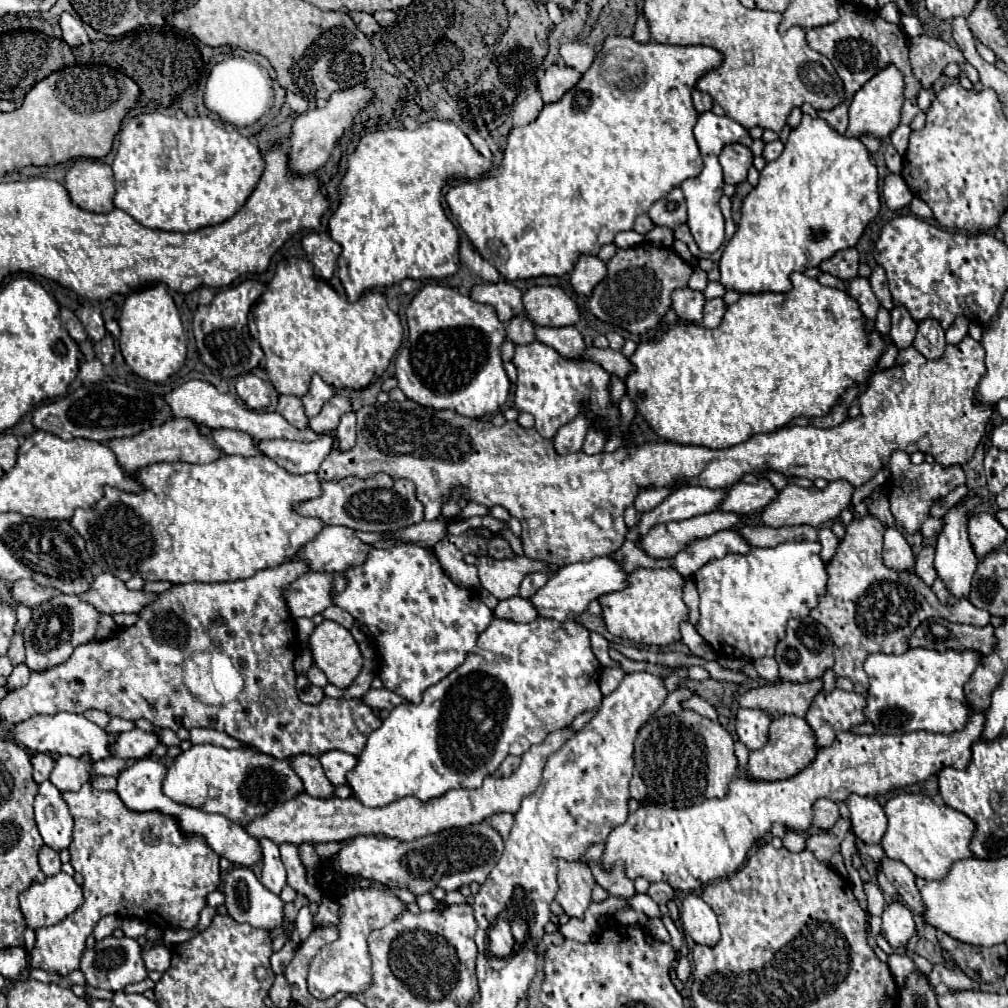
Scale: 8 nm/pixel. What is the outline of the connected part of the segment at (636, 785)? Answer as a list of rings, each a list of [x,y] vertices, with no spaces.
[[[638,774],[630,780],[630,794],[634,800],[642,800],[646,796],[646,786]]]

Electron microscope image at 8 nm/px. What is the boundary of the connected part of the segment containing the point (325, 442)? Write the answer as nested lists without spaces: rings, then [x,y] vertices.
[[[322,434],[312,442],[292,442],[292,440],[262,440],[258,448],[264,456],[272,458],[278,466],[292,474],[318,472],[322,460],[330,454],[334,446],[334,434]]]

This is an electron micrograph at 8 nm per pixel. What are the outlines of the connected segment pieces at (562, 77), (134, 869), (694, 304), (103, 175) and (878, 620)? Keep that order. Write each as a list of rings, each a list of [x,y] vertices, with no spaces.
[[[550,66],[544,76],[540,78],[540,92],[542,92],[542,100],[546,104],[550,102],[558,102],[562,98],[562,94],[566,94],[568,90],[572,90],[578,80],[582,78],[582,72],[570,68],[570,66]]]
[[[90,784],[82,786],[82,790],[78,790],[78,792],[62,792],[62,798],[64,798],[64,802],[68,802],[70,814],[74,818],[74,840],[72,840],[68,850],[70,850],[70,856],[72,856],[70,862],[72,862],[74,870],[84,876],[84,884],[82,884],[84,906],[80,910],[76,910],[74,914],[70,914],[68,918],[64,918],[60,924],[44,926],[44,928],[36,930],[36,944],[30,950],[30,966],[32,968],[42,968],[46,972],[52,972],[52,974],[58,974],[58,976],[66,978],[72,970],[78,968],[80,954],[82,954],[82,950],[86,946],[86,938],[92,934],[92,930],[98,924],[98,920],[102,916],[106,916],[106,914],[116,914],[118,918],[140,918],[140,920],[146,920],[148,924],[154,924],[156,928],[164,928],[164,930],[166,928],[194,928],[198,924],[200,912],[206,906],[208,894],[214,892],[220,886],[220,868],[218,868],[220,856],[214,854],[214,850],[210,850],[210,846],[206,846],[206,842],[202,842],[202,838],[182,838],[182,834],[178,834],[178,826],[174,826],[174,818],[166,818],[166,814],[154,814],[154,810],[150,810],[146,814],[138,814],[134,810],[126,810],[124,802],[118,798],[116,792],[100,792],[100,790],[92,788]]]
[[[680,288],[680,290],[674,290],[674,294],[672,294],[672,308],[686,322],[700,324],[702,322],[704,304],[706,304],[706,298],[698,290]]]
[[[80,158],[66,174],[64,186],[74,206],[88,212],[110,212],[114,208],[112,168],[98,160]]]
[[[874,516],[854,518],[846,526],[846,536],[844,536],[836,556],[828,562],[828,568],[826,568],[828,570],[828,598],[822,598],[820,604],[810,612],[810,616],[816,622],[824,624],[832,634],[834,656],[836,656],[836,664],[832,670],[836,672],[836,676],[850,678],[854,682],[854,692],[858,692],[858,694],[866,694],[866,690],[868,690],[866,672],[862,668],[868,654],[872,654],[872,652],[904,654],[908,650],[910,634],[918,628],[918,624],[922,620],[932,618],[932,616],[944,616],[950,622],[972,624],[972,626],[986,626],[990,622],[990,614],[986,610],[972,606],[966,598],[962,598],[954,606],[946,606],[946,604],[938,602],[938,598],[934,598],[934,592],[930,590],[930,586],[926,586],[922,582],[922,578],[918,578],[918,574],[914,574],[910,570],[890,570],[882,562],[882,536],[884,536],[884,526]]]

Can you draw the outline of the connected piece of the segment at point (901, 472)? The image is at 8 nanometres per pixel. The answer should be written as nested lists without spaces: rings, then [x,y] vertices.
[[[896,450],[890,458],[890,506],[892,506],[892,514],[896,518],[898,524],[904,526],[904,530],[908,532],[918,532],[920,526],[924,524],[924,520],[928,518],[928,510],[934,502],[942,500],[946,494],[950,494],[956,486],[964,484],[964,472],[962,466],[950,466],[944,468],[940,464],[912,464],[910,454],[904,450]]]

